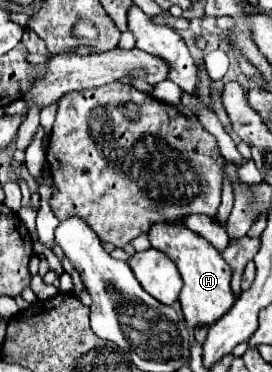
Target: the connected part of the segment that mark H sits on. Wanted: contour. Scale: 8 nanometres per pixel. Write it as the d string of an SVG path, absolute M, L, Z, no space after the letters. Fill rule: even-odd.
M181 221L153 223L147 235L149 235L151 247L165 251L177 263L177 269L183 279L179 303L181 303L181 309L183 309L183 315L189 327L213 325L221 315L225 315L227 309L231 309L231 305L235 303L233 291L229 287L231 269L221 259L221 253L207 239L187 229Z

